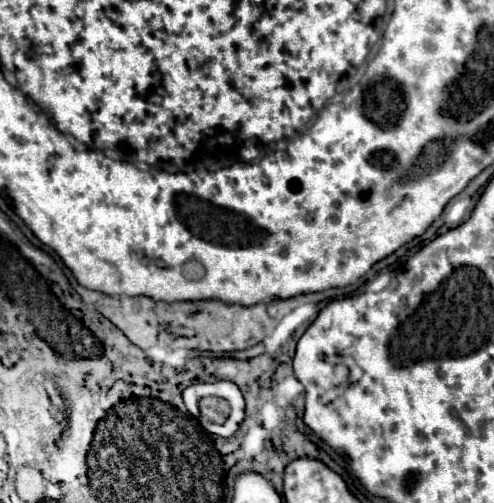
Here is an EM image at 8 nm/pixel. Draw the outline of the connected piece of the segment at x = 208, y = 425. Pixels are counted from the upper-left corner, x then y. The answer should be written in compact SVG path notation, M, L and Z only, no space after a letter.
M227 380L213 384L193 384L183 390L183 402L205 432L223 438L231 436L245 416L243 394L237 384Z

